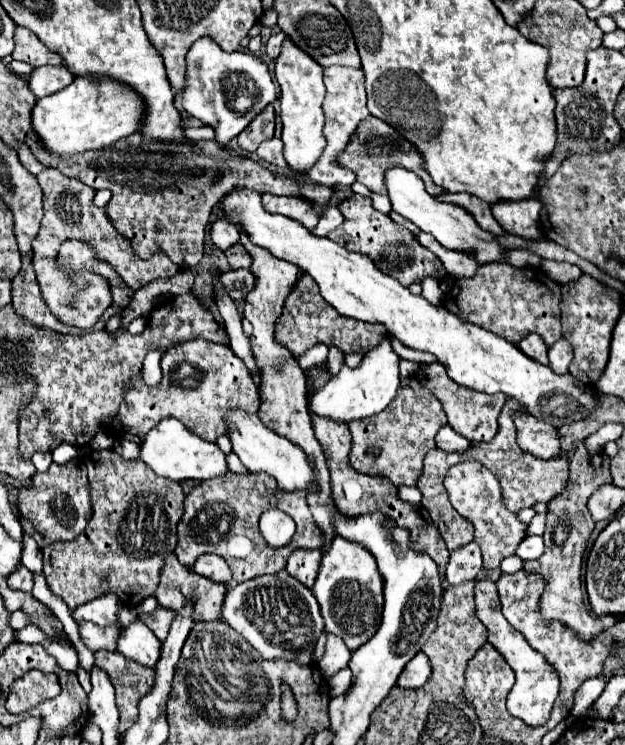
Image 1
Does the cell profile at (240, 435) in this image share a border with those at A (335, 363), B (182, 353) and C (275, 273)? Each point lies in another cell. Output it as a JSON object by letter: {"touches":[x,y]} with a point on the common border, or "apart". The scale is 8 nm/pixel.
{"A":"apart","B":{"touches":[234,408]},"C":{"touches":[291,443]}}

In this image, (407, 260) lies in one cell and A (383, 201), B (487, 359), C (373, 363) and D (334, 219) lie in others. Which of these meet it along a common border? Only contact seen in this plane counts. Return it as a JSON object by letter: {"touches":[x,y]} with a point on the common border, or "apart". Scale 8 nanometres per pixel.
{"A":{"touches":[377,209]},"B":{"touches":[372,258]},"C":"apart","D":{"touches":[341,222]}}

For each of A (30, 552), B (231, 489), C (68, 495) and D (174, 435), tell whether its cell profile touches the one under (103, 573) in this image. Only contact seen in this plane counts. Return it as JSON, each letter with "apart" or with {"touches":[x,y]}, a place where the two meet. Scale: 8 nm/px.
{"A":{"touches":[42,561]},"B":{"touches":[177,523]},"C":{"touches":[91,512]},"D":{"touches":[157,473]}}

